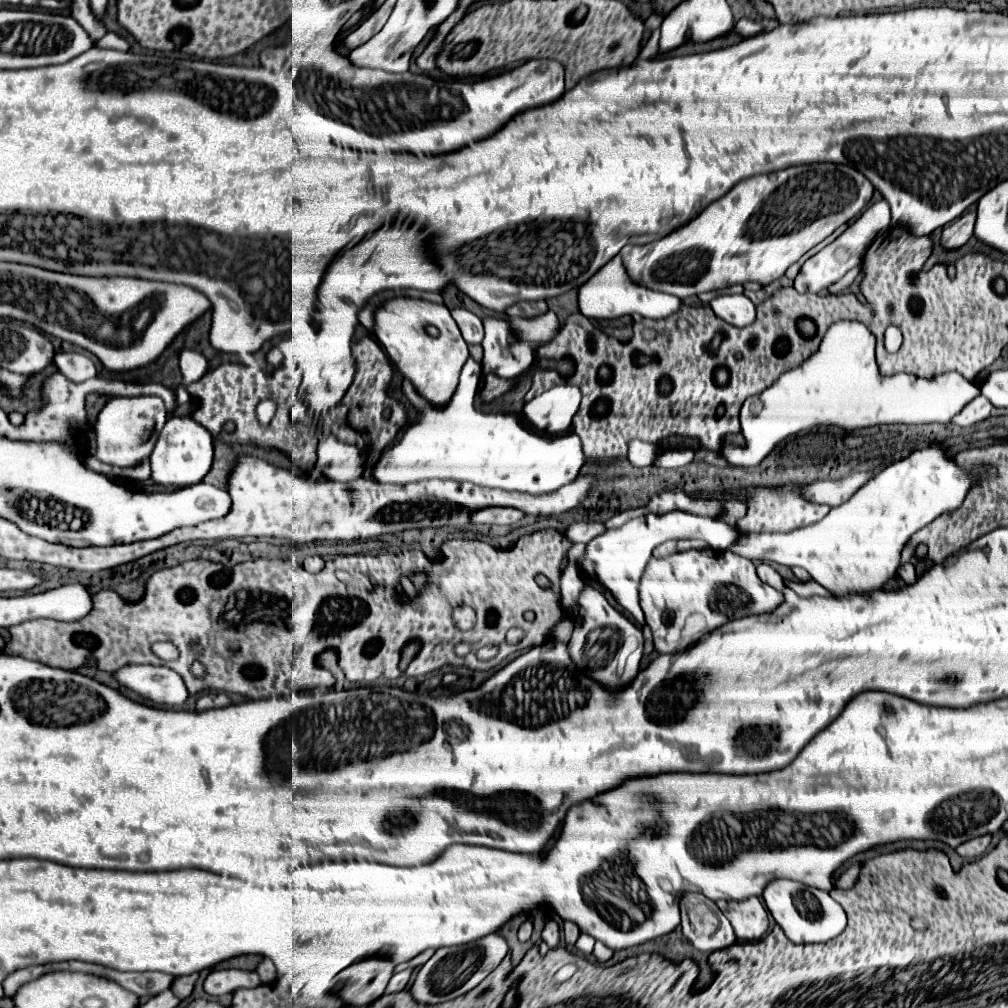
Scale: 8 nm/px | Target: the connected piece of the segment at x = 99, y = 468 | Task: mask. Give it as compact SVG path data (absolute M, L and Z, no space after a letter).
M84 456L84 464L86 464L88 468L92 468L92 470L104 474L104 476L110 476L110 478L123 477L133 480L145 480L151 475L149 459L144 460L144 462L134 467L119 468L108 466L108 464L100 464L96 458L88 458L88 456Z

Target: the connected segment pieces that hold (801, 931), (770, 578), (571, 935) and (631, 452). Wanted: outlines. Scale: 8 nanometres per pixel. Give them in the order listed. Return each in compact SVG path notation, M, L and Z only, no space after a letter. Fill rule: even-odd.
M776 878L766 886L762 898L764 898L766 908L774 916L776 924L784 930L788 940L792 940L794 944L828 942L828 940L836 938L838 934L842 934L846 928L844 908L826 890L820 890L814 886L804 886L800 882L786 880L786 878Z
M760 564L760 566L758 566L758 578L760 578L762 582L770 584L774 590L782 590L782 588L784 588L780 574L778 574L772 566L768 566L768 564Z
M564 922L564 938L566 938L566 946L568 946L568 948L574 946L574 942L578 940L578 936L580 936L578 926L572 924L572 922Z
M642 440L628 442L628 460L632 466L650 466L658 454L656 444L648 444Z

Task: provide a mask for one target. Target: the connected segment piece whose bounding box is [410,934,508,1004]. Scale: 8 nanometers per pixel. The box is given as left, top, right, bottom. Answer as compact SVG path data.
M498 934L484 936L482 940L476 940L472 944L464 944L464 946L440 948L420 968L416 980L410 988L410 994L420 1004L440 1004L446 1000L454 1000L454 998L466 994L468 990L472 990L476 984L480 984L502 962L502 958L506 954L508 954L508 944Z

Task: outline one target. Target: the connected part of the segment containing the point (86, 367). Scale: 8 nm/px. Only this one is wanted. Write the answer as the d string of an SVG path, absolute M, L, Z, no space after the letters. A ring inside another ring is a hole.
M64 352L64 354L56 354L54 356L54 364L58 366L58 370L68 376L70 380L74 382L84 382L88 378L94 378L98 372L96 372L96 366L94 362L84 356L84 354L78 354L78 352Z

